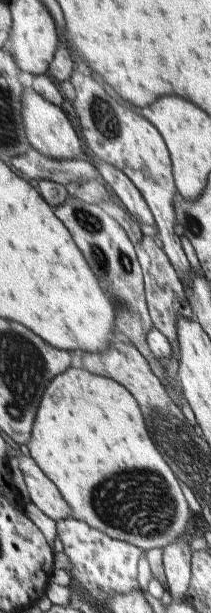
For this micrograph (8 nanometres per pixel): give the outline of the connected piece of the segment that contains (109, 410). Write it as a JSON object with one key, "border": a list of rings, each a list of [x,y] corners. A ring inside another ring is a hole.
{"border":[[[72,368],[57,375],[46,387],[27,444],[31,457],[59,488],[73,510],[72,517],[113,539],[136,545],[141,551],[164,548],[194,529],[193,512],[146,428],[139,402],[114,379]]]}

